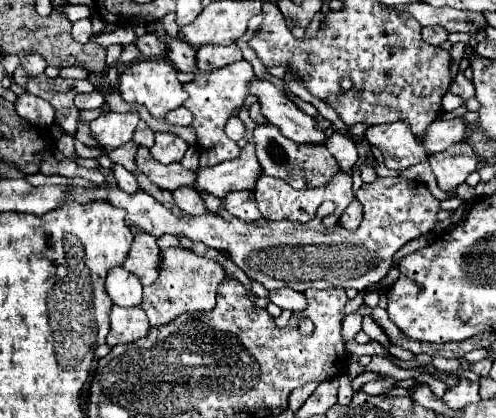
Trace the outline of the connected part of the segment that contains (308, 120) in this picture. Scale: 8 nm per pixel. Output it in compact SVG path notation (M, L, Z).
M253 76L253 82L249 84L251 84L249 94L257 98L257 104L261 106L263 116L267 118L267 122L275 124L283 132L283 136L295 140L297 144L325 142L327 138L325 132L315 128L317 120L301 112L283 90L279 90L269 80L257 78L257 76Z

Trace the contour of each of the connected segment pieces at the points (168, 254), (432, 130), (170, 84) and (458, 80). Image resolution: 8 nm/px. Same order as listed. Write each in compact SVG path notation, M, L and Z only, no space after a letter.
M183 248L163 250L161 260L163 260L163 266L161 266L161 274L157 282L143 290L141 306L151 326L167 324L185 312L207 312L215 308L217 286L221 284L221 280L227 278L225 270L217 262L209 258L199 258L191 250L183 250Z
M453 118L453 120L435 120L429 128L425 138L421 140L423 146L435 154L435 152L443 152L449 146L463 142L465 140L465 130L467 124L463 118Z
M141 60L131 64L121 76L119 76L119 94L125 102L137 102L149 108L149 112L155 118L165 118L167 112L179 108L187 100L187 92L183 90L183 84L177 80L177 70L173 64L165 60Z
M461 72L453 78L453 84L451 84L451 92L461 96L463 100L469 100L471 96L475 96L475 88L473 88L473 82L467 80Z

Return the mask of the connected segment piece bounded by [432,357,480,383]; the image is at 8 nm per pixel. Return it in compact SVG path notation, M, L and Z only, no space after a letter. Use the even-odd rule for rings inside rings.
M433 357L432 364L440 372L458 373L461 378L469 379L472 382L479 383L480 376L470 370L464 370L459 362L459 359L447 359L443 357Z

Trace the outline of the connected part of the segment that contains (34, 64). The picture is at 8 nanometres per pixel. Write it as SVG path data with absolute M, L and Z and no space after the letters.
M31 54L31 56L23 58L21 66L27 70L29 78L33 78L33 76L37 76L37 74L43 74L43 72L45 72L47 62L45 62L45 60L43 60L39 54Z

